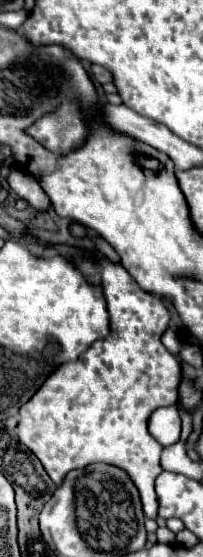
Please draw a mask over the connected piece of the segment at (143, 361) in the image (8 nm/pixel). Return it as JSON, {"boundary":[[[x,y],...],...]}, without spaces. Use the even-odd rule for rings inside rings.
{"boundary":[[[84,249],[82,257],[68,257],[68,261],[78,267],[88,283],[102,291],[110,313],[110,333],[106,339],[92,343],[80,359],[62,363],[54,373],[50,373],[50,377],[46,377],[32,399],[20,407],[20,421],[16,427],[18,439],[40,459],[56,485],[62,483],[68,471],[82,469],[98,461],[124,469],[132,475],[132,481],[140,491],[146,517],[156,519],[158,499],[154,495],[154,481],[162,473],[160,455],[164,447],[148,433],[148,417],[158,407],[174,405],[178,401],[178,385],[182,379],[180,365],[160,341],[172,321],[172,313],[160,297],[146,293],[122,265],[112,263],[108,257]]]}

